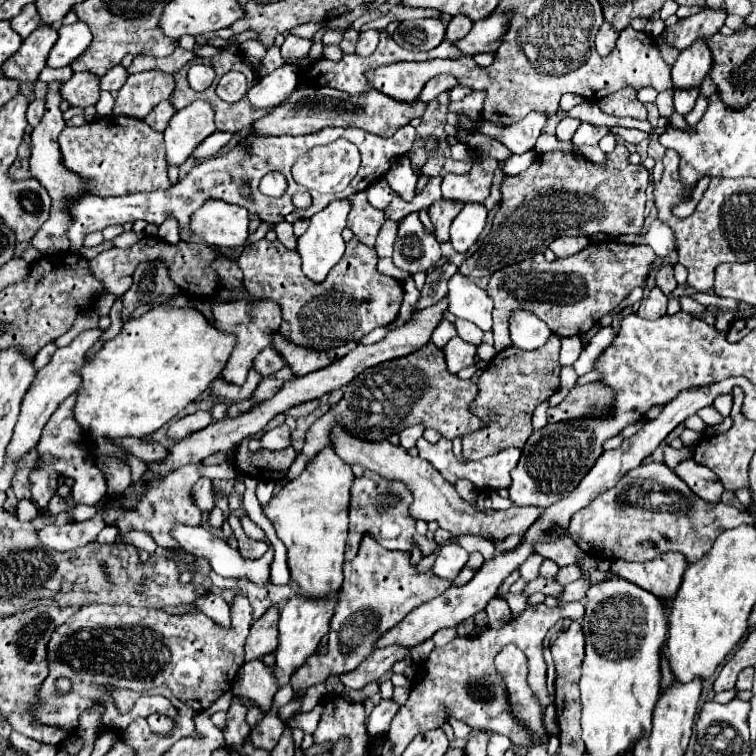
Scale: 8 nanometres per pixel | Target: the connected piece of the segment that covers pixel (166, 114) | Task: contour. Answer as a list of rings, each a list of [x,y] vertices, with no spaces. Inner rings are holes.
[[[161,102],[159,106],[155,106],[155,110],[151,110],[151,114],[147,114],[145,122],[153,128],[153,130],[159,130],[163,132],[171,120],[171,116],[175,114],[175,108],[171,106],[171,102]]]

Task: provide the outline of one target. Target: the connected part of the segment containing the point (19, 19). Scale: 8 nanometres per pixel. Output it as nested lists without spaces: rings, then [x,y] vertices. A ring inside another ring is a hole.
[[[31,4],[31,6],[25,6],[15,18],[9,20],[11,22],[11,28],[21,36],[21,38],[27,38],[37,26],[39,26],[39,14],[37,14],[37,8]]]

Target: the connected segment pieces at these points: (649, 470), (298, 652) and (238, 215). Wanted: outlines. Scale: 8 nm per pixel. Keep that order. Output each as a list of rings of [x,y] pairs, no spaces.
[[[651,462],[627,472],[615,488],[603,492],[589,506],[579,510],[571,518],[569,530],[579,548],[595,558],[645,562],[651,560],[653,554],[681,552],[687,564],[693,564],[711,550],[723,530],[741,524],[755,524],[747,510],[737,510],[723,502],[703,502],[697,494],[691,494],[671,468]]]
[[[335,594],[325,600],[307,600],[307,598],[295,596],[281,608],[279,646],[275,650],[275,664],[273,664],[273,676],[277,678],[279,688],[285,686],[289,678],[305,664],[305,660],[317,652],[321,636],[329,632],[329,620],[333,616],[335,602],[337,602]]]
[[[209,198],[191,214],[191,232],[213,248],[237,248],[249,238],[249,212],[241,206]]]

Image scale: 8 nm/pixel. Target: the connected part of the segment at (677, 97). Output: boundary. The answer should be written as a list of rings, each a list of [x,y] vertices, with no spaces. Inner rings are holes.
[[[675,88],[673,90],[675,94],[673,94],[673,102],[675,102],[675,110],[679,112],[679,114],[687,114],[687,112],[691,112],[691,108],[695,106],[695,100],[697,100],[697,96],[699,96],[699,88],[691,88],[691,90],[681,90],[681,88]]]

